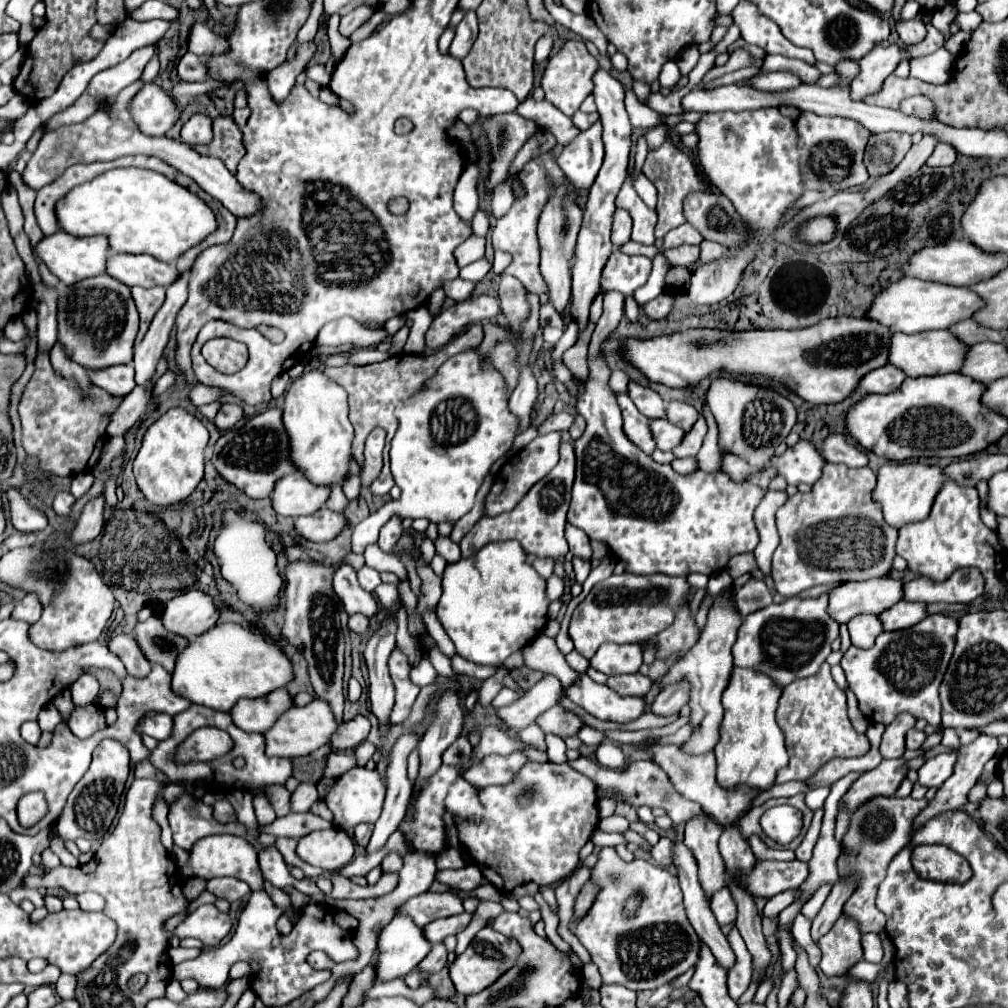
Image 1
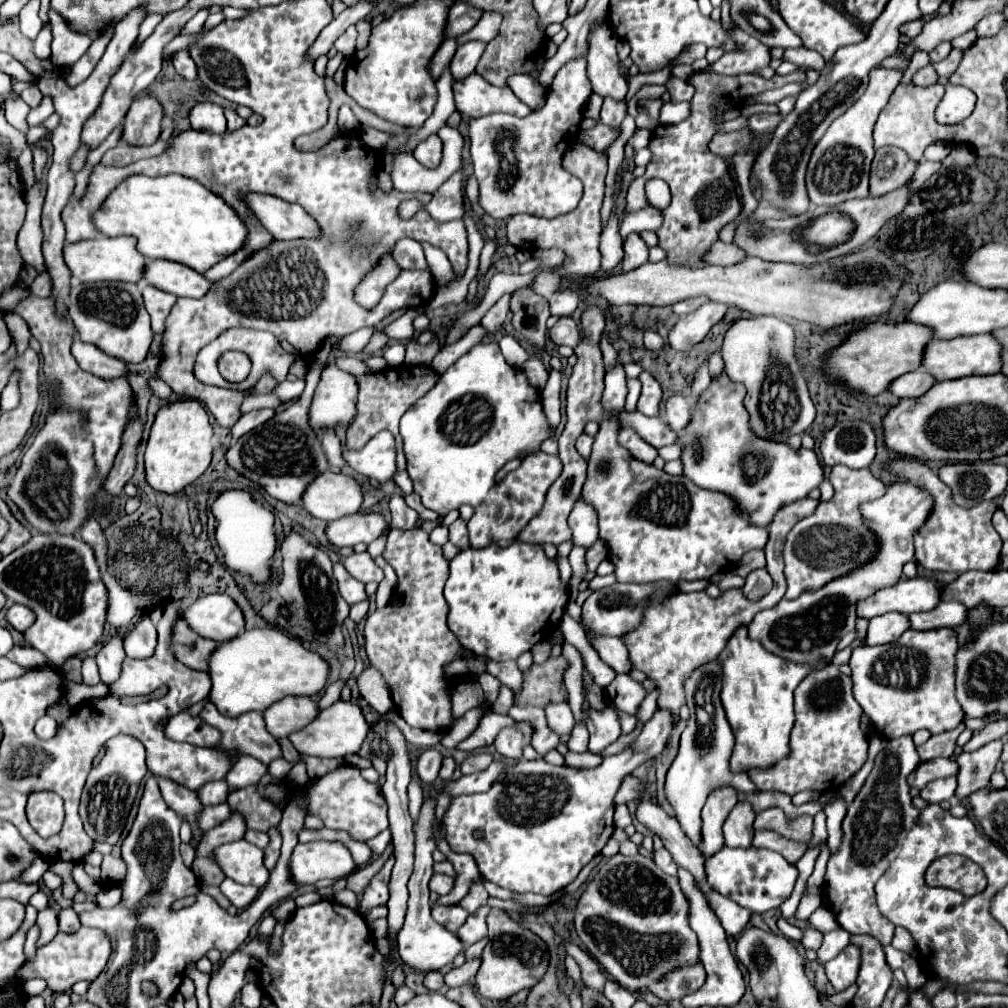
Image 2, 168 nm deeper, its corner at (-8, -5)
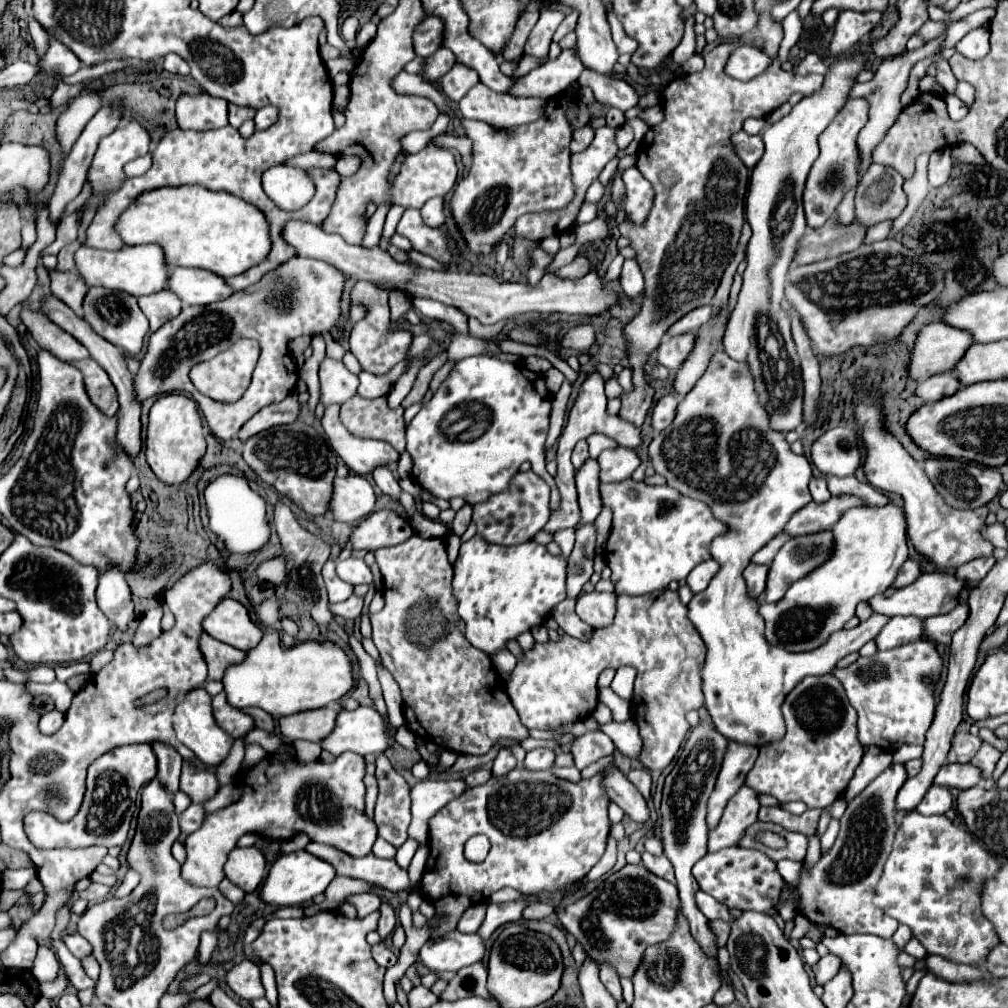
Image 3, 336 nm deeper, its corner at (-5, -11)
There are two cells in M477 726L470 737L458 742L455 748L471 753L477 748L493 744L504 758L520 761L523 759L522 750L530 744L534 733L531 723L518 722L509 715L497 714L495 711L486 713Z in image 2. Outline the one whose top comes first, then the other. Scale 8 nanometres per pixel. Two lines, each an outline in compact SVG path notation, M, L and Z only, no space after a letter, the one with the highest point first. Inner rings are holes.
M495 711L486 713L479 721L478 727L470 734L470 737L458 742L458 750L471 753L482 746L490 746L498 733L507 727L514 727L518 720L509 715L497 714Z
M518 722L514 727L504 728L496 739L494 739L493 745L496 751L510 760L523 759L522 750L530 744L532 735L534 733L533 726L529 722Z

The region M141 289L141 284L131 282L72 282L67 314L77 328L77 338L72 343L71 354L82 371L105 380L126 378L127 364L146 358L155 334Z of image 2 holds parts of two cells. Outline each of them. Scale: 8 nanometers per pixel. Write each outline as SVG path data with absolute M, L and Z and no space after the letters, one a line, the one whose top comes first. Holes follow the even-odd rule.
M119 281L72 282L67 314L77 328L77 338L101 348L125 364L142 362L148 355L154 331L142 296L141 284Z
M75 338L71 347L76 362L82 371L91 372L105 380L126 378L128 375L127 364L115 356L106 355L101 348L92 343Z

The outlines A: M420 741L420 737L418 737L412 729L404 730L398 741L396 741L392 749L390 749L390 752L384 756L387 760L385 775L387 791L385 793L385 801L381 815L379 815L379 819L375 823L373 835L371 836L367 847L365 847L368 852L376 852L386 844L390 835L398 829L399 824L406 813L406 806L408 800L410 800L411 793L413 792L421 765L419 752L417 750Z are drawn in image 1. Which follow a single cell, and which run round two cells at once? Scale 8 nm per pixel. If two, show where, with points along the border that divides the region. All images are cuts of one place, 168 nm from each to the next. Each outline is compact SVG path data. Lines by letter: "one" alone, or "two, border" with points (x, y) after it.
A: two, border (416, 750), (407, 757), (406, 767), (407, 776), (414, 783)

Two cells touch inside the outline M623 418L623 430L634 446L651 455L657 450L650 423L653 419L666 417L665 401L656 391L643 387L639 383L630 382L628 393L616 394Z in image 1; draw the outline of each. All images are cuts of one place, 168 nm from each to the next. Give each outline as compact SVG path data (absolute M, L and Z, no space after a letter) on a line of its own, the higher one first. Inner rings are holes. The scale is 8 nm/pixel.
M630 382L627 395L634 402L638 411L642 415L649 417L650 420L666 417L665 401L662 400L662 396L649 387L643 387L639 383Z
M620 393L616 396L623 418L623 430L627 438L634 443L634 446L638 446L639 450L652 456L653 451L657 450L657 445L651 434L651 420L638 411L629 395Z

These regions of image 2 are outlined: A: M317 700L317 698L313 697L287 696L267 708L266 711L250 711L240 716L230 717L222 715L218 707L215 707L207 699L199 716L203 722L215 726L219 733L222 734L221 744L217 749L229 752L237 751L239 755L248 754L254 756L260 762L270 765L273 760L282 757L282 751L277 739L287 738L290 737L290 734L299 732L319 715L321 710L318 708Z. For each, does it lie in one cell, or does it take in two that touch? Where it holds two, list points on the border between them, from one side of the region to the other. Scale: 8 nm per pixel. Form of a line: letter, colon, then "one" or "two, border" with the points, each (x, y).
A: two, border (263, 711), (266, 729), (277, 738)

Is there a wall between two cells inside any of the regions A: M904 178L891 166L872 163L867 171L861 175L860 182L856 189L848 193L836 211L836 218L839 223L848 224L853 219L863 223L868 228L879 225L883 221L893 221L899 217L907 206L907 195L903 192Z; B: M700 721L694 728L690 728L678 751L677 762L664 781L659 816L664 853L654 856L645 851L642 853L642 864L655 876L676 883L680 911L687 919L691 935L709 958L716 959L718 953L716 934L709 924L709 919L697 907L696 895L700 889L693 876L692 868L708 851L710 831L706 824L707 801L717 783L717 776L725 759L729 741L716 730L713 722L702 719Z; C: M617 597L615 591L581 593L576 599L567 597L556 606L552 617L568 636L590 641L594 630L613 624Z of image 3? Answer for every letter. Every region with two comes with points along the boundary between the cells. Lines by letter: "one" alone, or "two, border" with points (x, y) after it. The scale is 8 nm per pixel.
A: two, border (856, 189), (853, 194), (853, 211), (856, 218)
B: two, border (663, 854), (671, 865), (676, 882)
C: two, border (576, 599), (576, 615), (594, 629)

